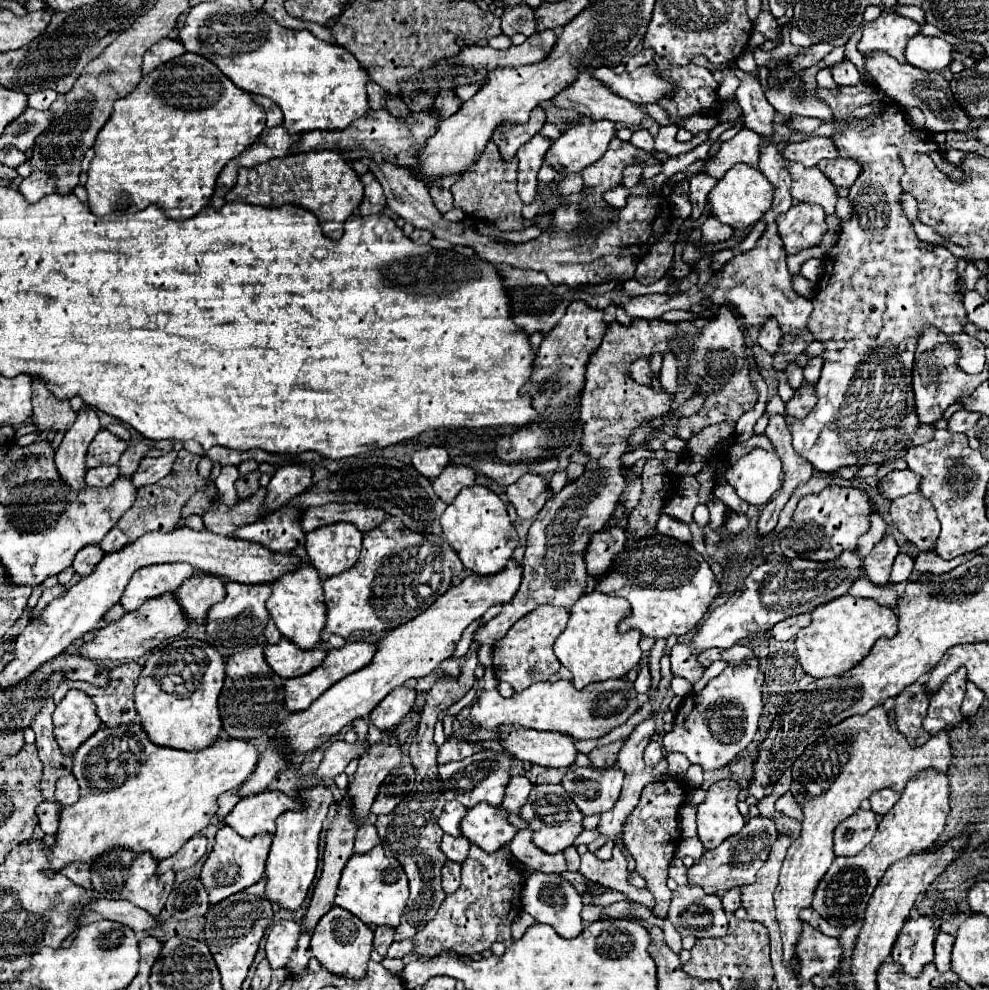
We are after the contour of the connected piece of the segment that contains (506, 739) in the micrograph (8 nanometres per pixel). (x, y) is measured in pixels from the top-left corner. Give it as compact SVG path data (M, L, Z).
M501 727L501 747L519 761L529 761L541 767L569 767L575 761L577 749L573 739L561 733L533 731L523 727Z

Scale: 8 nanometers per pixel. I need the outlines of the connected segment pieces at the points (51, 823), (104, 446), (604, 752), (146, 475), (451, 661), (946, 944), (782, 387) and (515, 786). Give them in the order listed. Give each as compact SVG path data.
M43 801L37 807L39 827L41 827L43 833L49 833L49 835L55 835L57 833L57 827L59 827L59 811L61 811L61 807L57 803L49 803L49 801Z
M99 431L95 439L89 445L87 453L87 467L99 467L99 465L117 465L123 451L127 449L125 441L115 437L109 431Z
M619 739L615 743L609 743L609 745L601 745L601 747L595 747L589 751L589 761L591 761L591 767L595 769L603 769L603 767L613 767L617 763L617 753L619 749L623 747L625 739Z
M171 451L163 457L157 457L157 459L143 459L137 473L131 479L133 487L141 489L145 485L155 485L157 481L161 481L163 477L167 477L171 473L175 459L177 459L175 451Z
M449 657L447 661L443 661L439 665L439 673L445 677L451 677L451 679L457 679L461 669L463 669L463 659L455 659L455 657Z
M937 933L937 937L935 937L935 961L933 963L937 965L937 969L941 973L949 971L953 941L955 941L955 937L947 935L947 933Z
M778 371L778 394L781 399L783 399L783 403L787 403L791 397L793 397L793 389L789 387L789 383L787 383L787 379L785 379L785 372Z
M513 777L507 783L507 791L505 791L505 799L503 799L501 807L507 813L517 813L523 807L523 803L527 801L531 789L533 789L533 785L527 777Z

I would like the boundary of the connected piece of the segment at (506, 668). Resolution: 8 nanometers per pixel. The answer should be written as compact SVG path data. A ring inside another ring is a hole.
M541 605L533 609L529 615L521 617L507 635L493 645L493 669L495 677L499 681L511 683L515 691L523 691L529 685L537 681L547 681L553 673L561 669L559 659L553 653L553 643L557 635L565 629L569 619L567 607L555 607L555 605Z

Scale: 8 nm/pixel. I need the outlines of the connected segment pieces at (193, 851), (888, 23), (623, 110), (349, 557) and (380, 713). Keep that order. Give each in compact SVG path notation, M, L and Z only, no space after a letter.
M195 835L191 841L187 841L179 851L177 855L165 859L159 863L157 867L157 875L163 875L165 871L173 869L173 871L181 871L181 869L187 869L187 867L193 867L203 855L205 855L205 847L207 847L207 839L203 835Z
M883 9L875 21L863 23L863 37L857 47L861 53L887 51L899 63L905 63L905 45L917 33L919 23L901 17L895 9Z
M579 73L577 81L563 89L553 103L559 109L573 109L595 121L609 119L625 125L641 125L647 119L647 113L639 105L615 95L589 73Z
M333 523L307 533L309 563L321 577L333 577L353 567L361 553L361 535L351 523Z
M397 687L371 711L369 719L379 731L391 731L411 711L413 703L415 691L407 687Z

